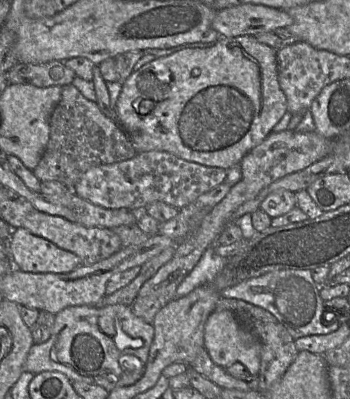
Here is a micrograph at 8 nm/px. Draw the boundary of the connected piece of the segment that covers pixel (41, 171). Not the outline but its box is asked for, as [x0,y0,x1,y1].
[33,83,137,190]

